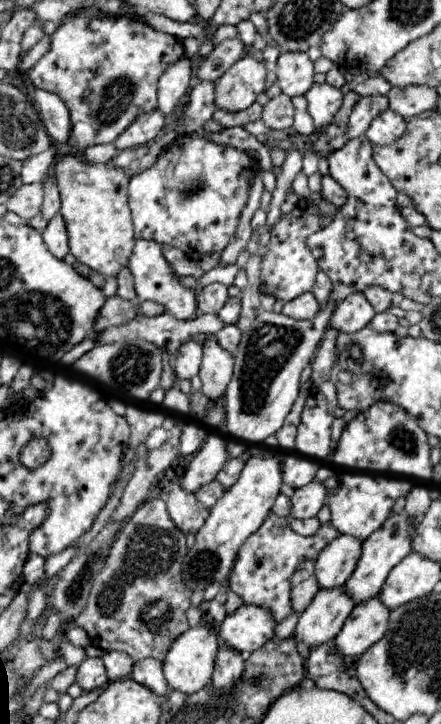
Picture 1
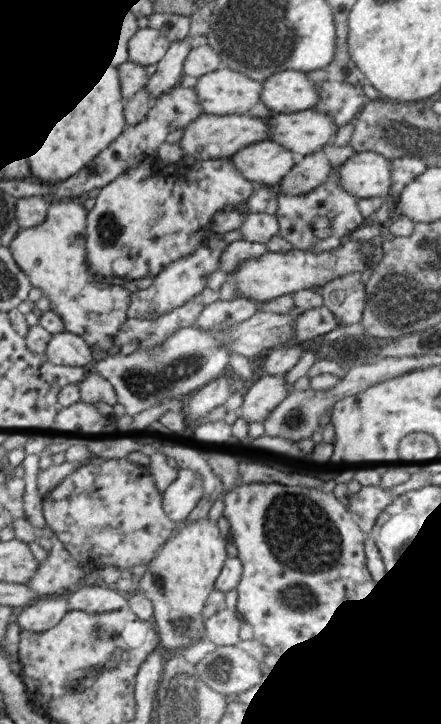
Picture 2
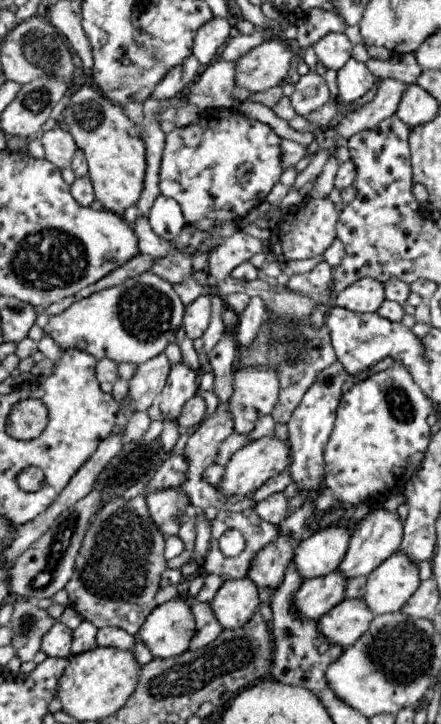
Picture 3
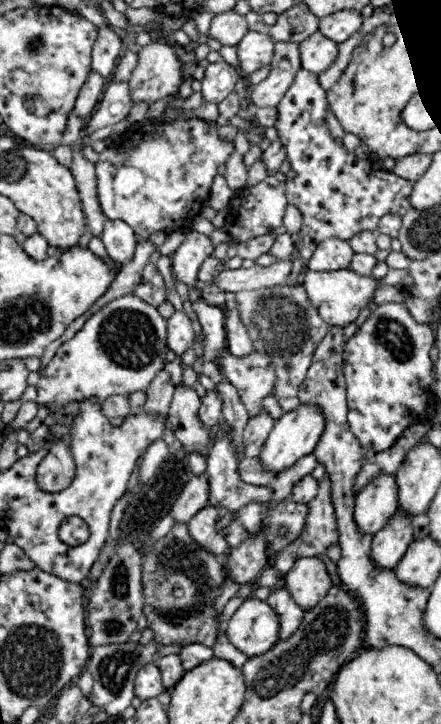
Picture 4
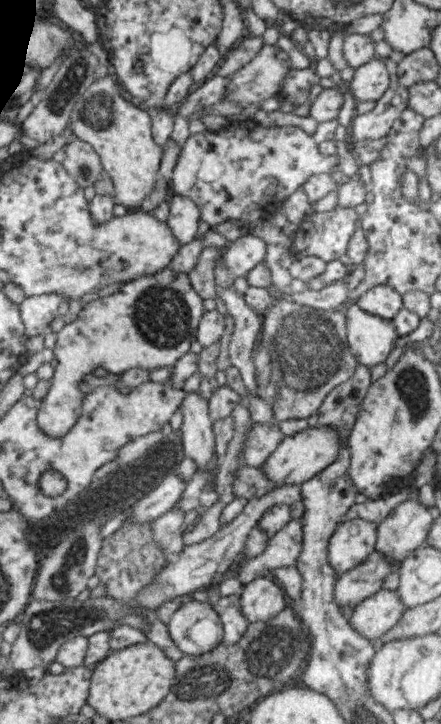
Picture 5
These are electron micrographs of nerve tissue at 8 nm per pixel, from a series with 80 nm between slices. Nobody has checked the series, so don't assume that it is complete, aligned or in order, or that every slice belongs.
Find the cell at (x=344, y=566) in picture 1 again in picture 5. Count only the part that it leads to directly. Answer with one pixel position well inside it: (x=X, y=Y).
(x=352, y=541)

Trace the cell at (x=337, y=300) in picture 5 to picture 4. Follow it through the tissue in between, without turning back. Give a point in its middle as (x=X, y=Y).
(x=232, y=281)

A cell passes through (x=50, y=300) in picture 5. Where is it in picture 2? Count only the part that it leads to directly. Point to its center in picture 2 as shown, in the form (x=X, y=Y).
(x=365, y=508)

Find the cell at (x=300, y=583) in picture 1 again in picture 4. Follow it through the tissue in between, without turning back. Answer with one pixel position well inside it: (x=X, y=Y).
(x=320, y=531)

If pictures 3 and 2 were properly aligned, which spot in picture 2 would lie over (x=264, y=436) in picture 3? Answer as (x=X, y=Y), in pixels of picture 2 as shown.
(x=232, y=294)

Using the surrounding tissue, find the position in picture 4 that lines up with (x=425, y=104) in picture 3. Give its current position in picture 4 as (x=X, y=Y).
(x=331, y=54)

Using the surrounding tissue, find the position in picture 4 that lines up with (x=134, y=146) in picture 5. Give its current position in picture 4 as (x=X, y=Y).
(x=50, y=185)

